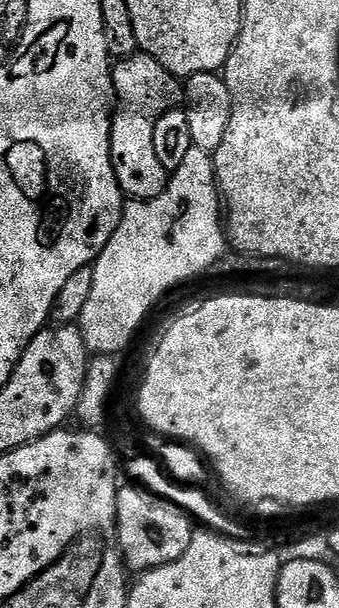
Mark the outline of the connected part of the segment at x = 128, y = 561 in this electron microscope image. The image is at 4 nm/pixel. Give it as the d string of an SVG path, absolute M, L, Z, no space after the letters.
M131 487L135 489L120 488L117 495L117 515L119 516L119 551L128 570L146 571L156 569L162 565L173 563L185 555L193 536L192 518L186 509L178 509L172 501L158 497L156 493L142 487Z

